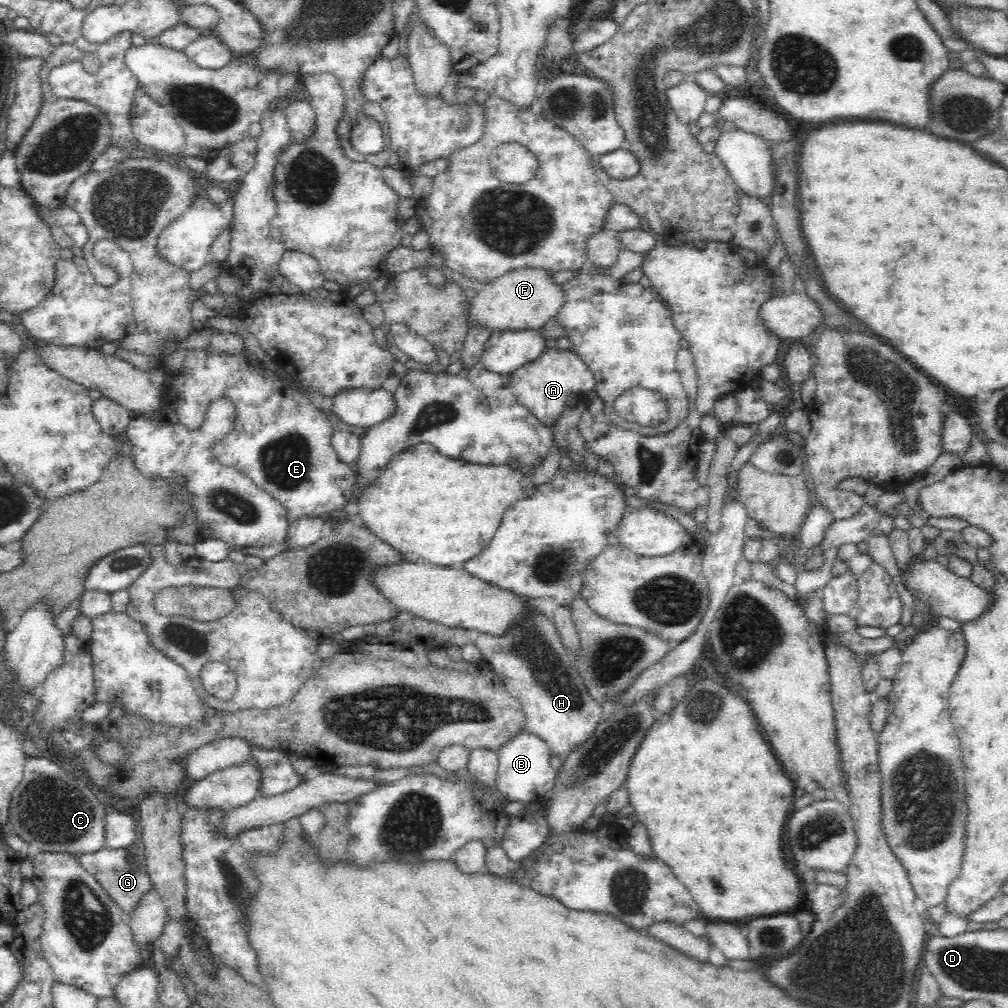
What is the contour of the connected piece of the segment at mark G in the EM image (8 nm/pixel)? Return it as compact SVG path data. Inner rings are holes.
M102 847L95 853L78 854L80 863L88 872L92 873L98 879L103 889L110 895L110 898L122 909L122 912L130 912L138 908L138 902L153 890L152 879L146 871L146 862L136 860L136 854L132 848L124 847L110 849Z

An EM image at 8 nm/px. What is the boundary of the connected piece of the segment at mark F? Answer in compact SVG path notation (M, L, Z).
M524 266L524 268L518 268L518 270L506 272L506 274L502 274L497 279L480 286L476 296L469 301L468 322L478 319L480 323L492 328L493 332L498 332L498 330L502 329L543 328L550 319L554 319L554 316L558 314L558 310L566 302L566 289L560 282L554 282L552 274L553 272L546 268Z

